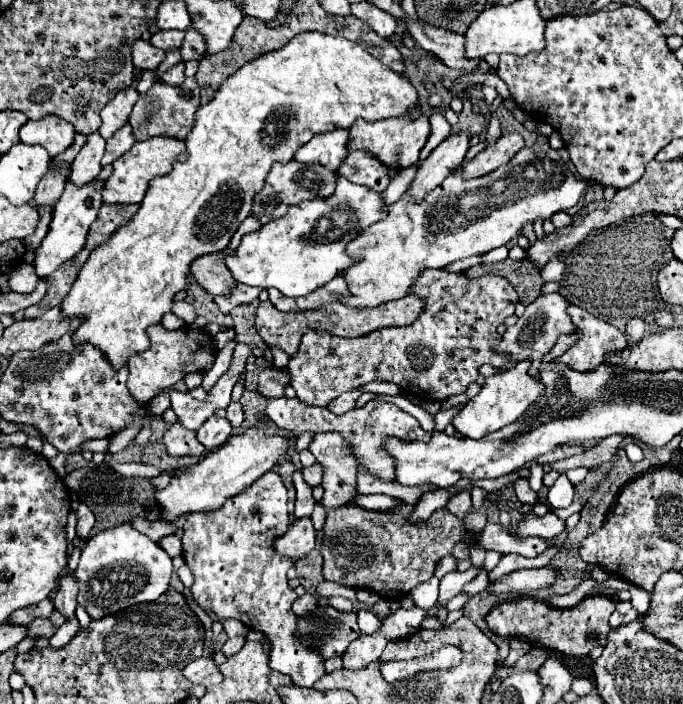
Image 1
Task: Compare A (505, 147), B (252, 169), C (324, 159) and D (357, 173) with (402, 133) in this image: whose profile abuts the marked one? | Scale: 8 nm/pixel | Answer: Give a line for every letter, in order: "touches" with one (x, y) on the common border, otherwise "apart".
A: apart
B: touches (384, 118)
C: touches (347, 141)
D: touches (372, 155)

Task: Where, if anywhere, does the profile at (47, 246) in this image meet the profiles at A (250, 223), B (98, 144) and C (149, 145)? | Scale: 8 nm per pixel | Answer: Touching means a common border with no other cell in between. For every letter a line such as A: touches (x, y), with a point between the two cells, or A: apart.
A: apart
B: touches (81, 185)
C: touches (101, 193)

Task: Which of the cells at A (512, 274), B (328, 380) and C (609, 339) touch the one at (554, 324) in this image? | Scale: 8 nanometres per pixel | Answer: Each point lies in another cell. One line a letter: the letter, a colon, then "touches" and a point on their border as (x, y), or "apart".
A: touches (533, 301)
B: touches (495, 347)
C: touches (570, 318)

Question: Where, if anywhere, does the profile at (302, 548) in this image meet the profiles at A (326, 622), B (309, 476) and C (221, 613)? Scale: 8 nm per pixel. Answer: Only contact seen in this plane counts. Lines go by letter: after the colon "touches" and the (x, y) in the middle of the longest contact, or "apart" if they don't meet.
A: apart
B: apart
C: touches (278, 552)

